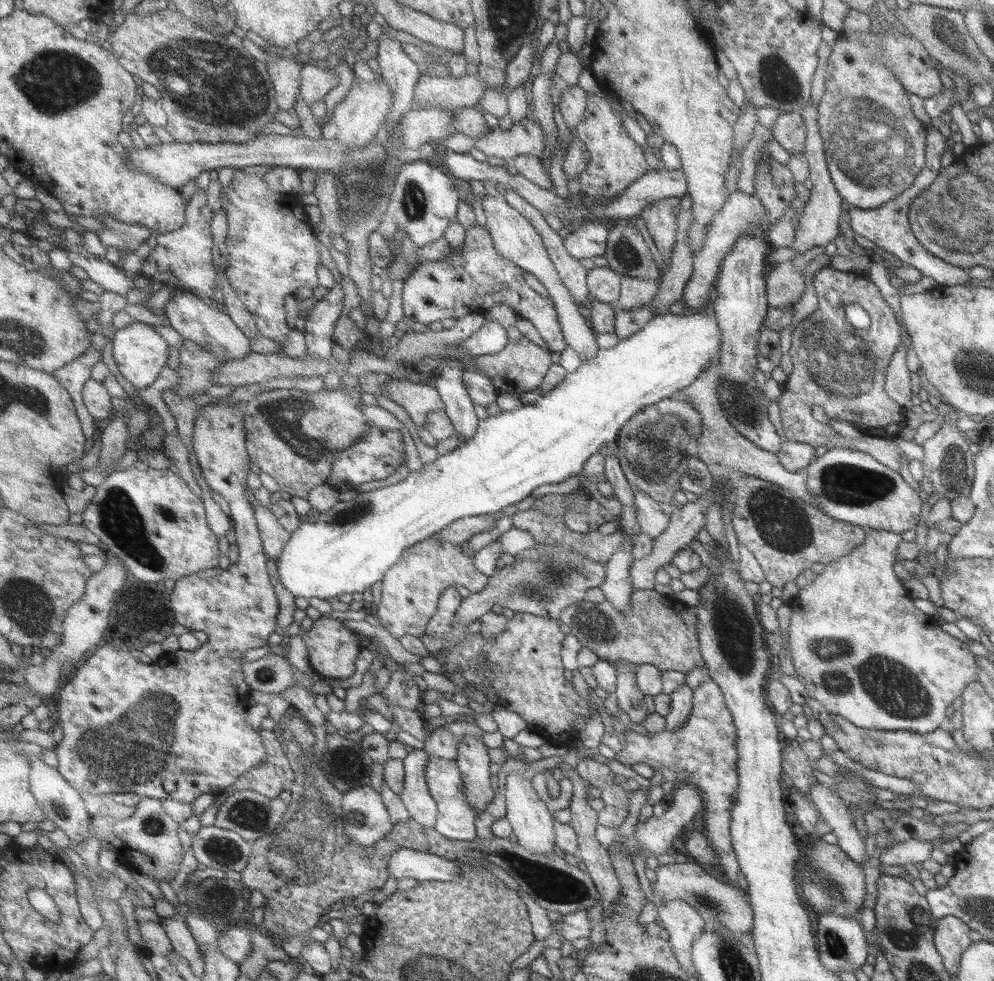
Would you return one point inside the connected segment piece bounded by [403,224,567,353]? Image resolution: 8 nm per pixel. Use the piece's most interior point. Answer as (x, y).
(474, 278)

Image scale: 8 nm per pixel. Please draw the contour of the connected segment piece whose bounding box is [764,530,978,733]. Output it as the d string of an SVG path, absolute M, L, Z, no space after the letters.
M876 530L867 532L866 538L860 546L854 548L850 554L846 554L846 556L834 560L834 562L828 562L821 574L816 575L807 587L799 589L796 597L788 600L788 604L793 611L788 634L786 634L787 639L782 638L782 633L779 630L777 632L764 631L764 640L768 645L770 656L779 656L782 649L790 650L796 677L806 687L810 699L816 700L828 713L864 729L930 733L944 726L947 721L946 710L954 700L963 694L964 688L972 685L973 682L978 682L978 665L974 661L975 654L970 651L968 644L942 630L939 619L932 618L932 616L925 615L920 611L914 605L914 596L907 588L902 586L900 578L894 572L894 564L897 561L900 562L898 556L896 556L896 549L898 549L900 541L902 541L902 538L896 533Z

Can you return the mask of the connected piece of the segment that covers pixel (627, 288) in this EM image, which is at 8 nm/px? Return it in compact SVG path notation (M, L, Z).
M621 278L621 294L619 300L615 303L616 311L632 310L640 306L649 305L652 298L659 292L659 282L657 280Z

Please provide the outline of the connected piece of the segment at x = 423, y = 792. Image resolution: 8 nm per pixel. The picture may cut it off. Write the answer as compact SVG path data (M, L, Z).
M412 748L408 753L404 759L407 778L404 792L400 797L406 804L411 819L418 822L427 831L432 830L437 826L440 808L429 787L427 777L431 758L425 749Z

